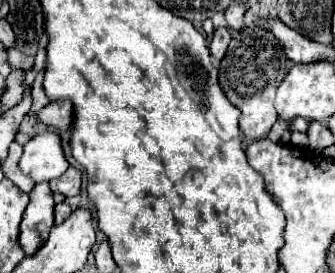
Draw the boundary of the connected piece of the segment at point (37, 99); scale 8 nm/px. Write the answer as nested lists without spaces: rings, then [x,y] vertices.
[[[40,71],[32,84],[32,107],[30,109],[30,113],[34,113],[36,111],[41,110],[47,104],[50,103],[50,100],[45,95],[45,91],[43,88],[43,79],[44,79],[44,71]]]

